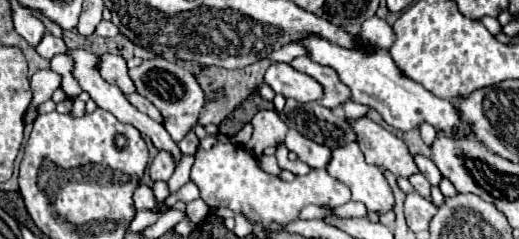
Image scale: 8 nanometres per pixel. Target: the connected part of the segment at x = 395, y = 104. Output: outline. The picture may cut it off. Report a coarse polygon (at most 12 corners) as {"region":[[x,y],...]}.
{"region":[[314,36],[312,60],[390,126],[468,130],[452,102],[402,76],[386,50],[364,54]]}

